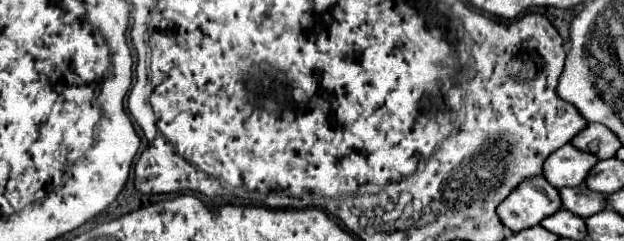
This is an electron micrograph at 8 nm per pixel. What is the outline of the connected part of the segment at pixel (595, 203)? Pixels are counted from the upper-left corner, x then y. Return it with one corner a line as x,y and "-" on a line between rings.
576,186
576,188
562,188
560,190
560,198
562,198
562,208
588,218
596,212
606,210
604,208
604,198
606,194
596,194
594,190
588,190
588,186

